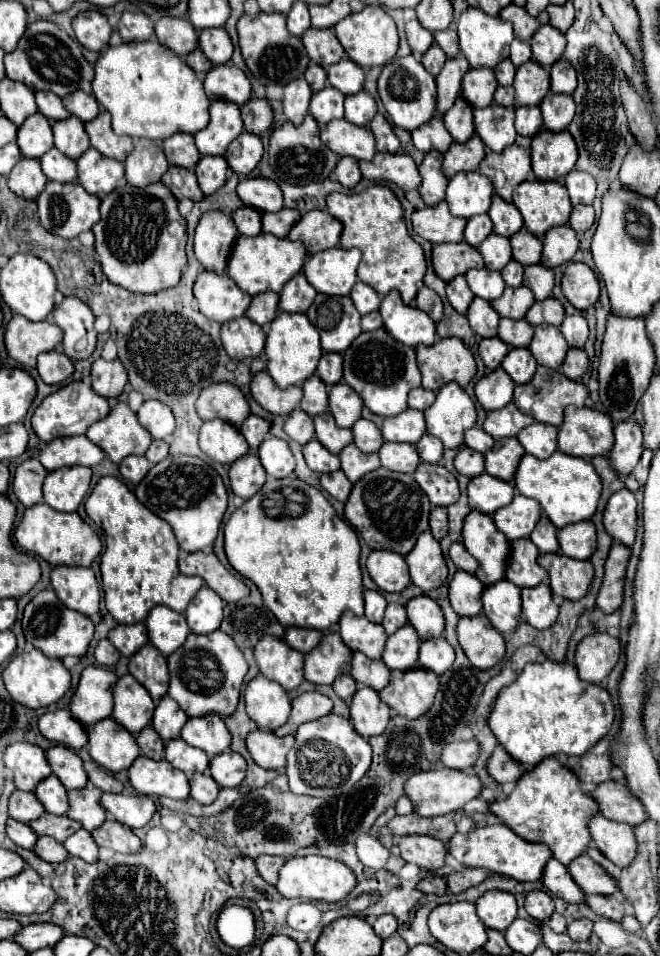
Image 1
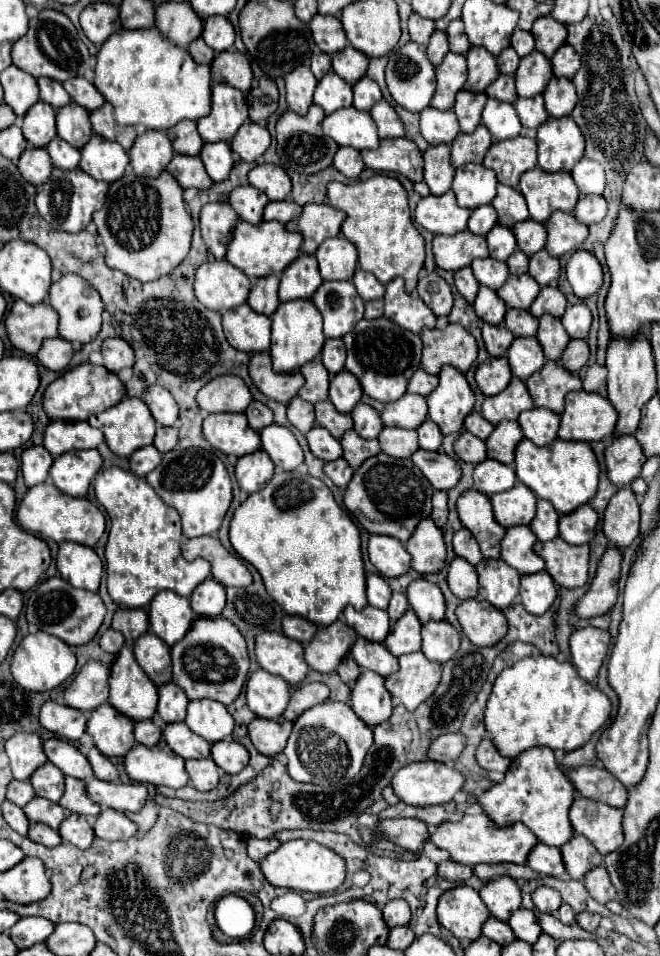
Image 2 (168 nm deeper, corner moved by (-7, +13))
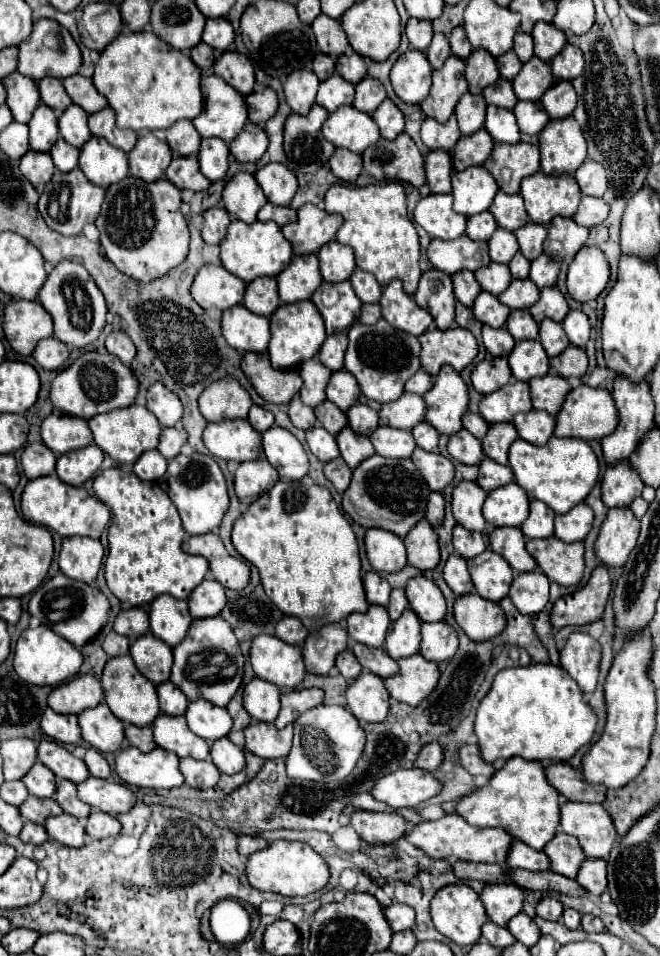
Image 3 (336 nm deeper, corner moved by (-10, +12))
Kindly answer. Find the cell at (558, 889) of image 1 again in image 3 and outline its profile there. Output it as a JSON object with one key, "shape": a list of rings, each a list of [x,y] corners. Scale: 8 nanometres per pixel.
{"shape":[[[512,841],[506,857],[506,867],[510,869],[528,869],[528,871],[546,871],[550,865],[548,857],[542,851],[530,849],[522,841]]]}

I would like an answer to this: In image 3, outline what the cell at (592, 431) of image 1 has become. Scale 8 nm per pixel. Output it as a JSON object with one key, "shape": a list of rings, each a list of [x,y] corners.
{"shape":[[[582,383],[580,387],[572,389],[564,403],[560,413],[556,415],[556,427],[554,427],[554,435],[556,437],[580,437],[586,441],[600,441],[602,437],[610,435],[614,429],[618,427],[618,411],[614,407],[614,399],[610,395],[610,391],[600,389],[600,387],[590,387],[586,383]]]}

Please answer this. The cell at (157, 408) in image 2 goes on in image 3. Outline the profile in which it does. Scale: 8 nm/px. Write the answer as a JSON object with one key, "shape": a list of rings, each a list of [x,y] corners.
{"shape":[[[154,383],[146,391],[146,407],[162,427],[174,427],[182,419],[182,403],[178,395],[162,383]]]}

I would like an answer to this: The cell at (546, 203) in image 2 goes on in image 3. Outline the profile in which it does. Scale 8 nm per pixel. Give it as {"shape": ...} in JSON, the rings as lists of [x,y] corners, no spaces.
{"shape":[[[542,171],[522,179],[522,187],[520,187],[520,195],[524,197],[524,203],[526,203],[526,211],[528,211],[528,217],[540,225],[548,225],[556,215],[562,215],[562,217],[572,217],[578,209],[578,203],[580,203],[580,187],[576,183],[574,177],[566,175],[566,177],[550,177]]]}

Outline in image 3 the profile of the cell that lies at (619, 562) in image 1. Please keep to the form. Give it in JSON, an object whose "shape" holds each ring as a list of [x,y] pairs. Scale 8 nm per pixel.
{"shape":[[[598,565],[582,589],[564,595],[554,603],[550,611],[550,625],[560,629],[566,625],[588,625],[598,621],[604,613],[610,589],[612,583],[608,569]]]}

